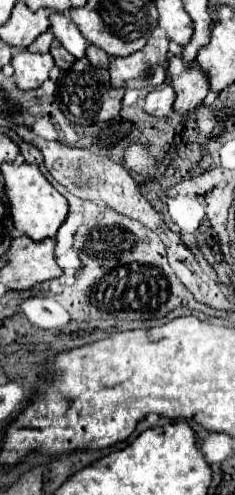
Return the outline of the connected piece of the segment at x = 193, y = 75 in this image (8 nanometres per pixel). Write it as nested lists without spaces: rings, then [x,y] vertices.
[[[171,57],[169,75],[177,95],[173,109],[181,113],[191,113],[193,109],[197,109],[203,103],[205,95],[209,93],[205,73],[201,73],[201,69],[197,69],[195,63],[193,63],[193,69],[185,69],[179,57]]]

